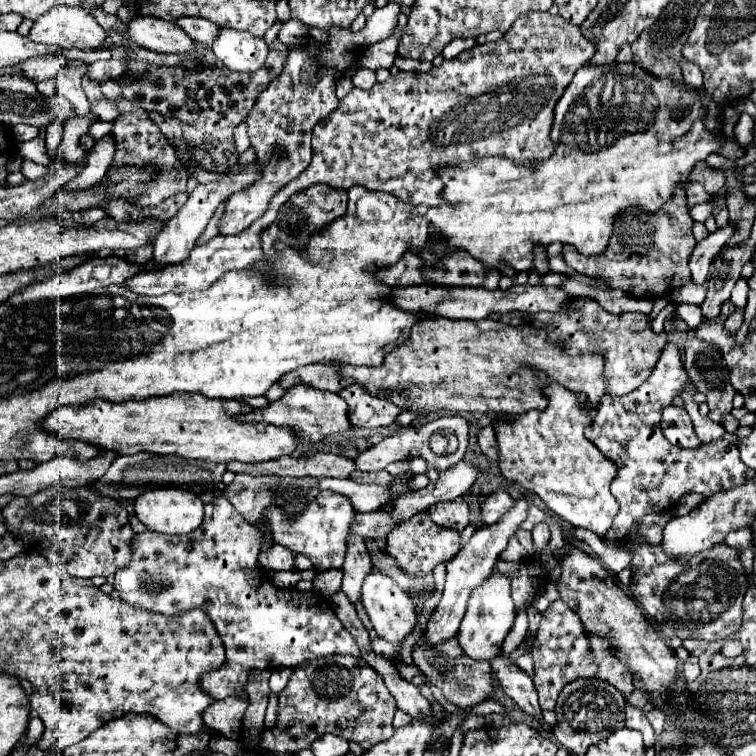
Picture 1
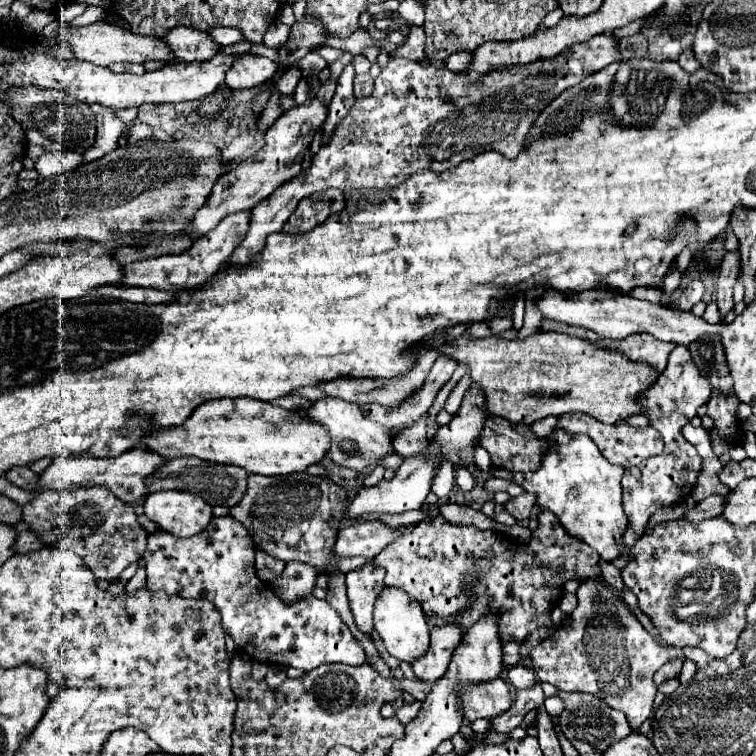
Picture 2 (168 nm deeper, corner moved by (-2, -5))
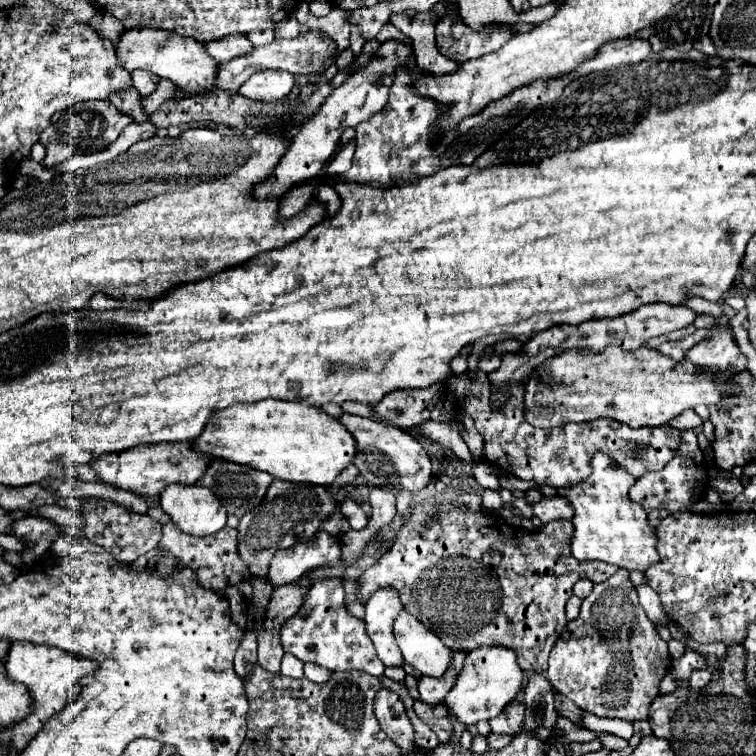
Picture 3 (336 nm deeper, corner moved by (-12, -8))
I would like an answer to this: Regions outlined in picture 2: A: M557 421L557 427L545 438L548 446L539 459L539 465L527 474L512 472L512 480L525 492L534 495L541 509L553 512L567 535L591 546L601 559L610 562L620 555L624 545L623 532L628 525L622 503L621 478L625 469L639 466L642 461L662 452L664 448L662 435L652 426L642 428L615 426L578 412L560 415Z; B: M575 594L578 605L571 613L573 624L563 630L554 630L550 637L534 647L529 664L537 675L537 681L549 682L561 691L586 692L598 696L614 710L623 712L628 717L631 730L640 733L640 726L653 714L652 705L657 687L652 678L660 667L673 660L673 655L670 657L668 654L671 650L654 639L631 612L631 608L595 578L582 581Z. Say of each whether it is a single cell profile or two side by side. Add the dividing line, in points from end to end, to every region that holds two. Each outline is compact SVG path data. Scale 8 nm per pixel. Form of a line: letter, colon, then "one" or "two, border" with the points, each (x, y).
A: two, border (556, 427), (570, 432), (584, 432), (609, 461), (624, 469)
B: one

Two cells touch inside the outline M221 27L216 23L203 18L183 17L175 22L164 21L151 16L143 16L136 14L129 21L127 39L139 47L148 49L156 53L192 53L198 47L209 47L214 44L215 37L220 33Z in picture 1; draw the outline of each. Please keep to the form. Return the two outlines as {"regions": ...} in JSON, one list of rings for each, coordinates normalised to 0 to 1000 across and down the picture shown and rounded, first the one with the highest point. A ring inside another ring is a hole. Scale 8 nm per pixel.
{"regions":[[[[180,19],[171,28],[168,52],[206,70],[254,70],[263,60],[233,29]]],[[[242,22],[231,28],[233,33],[241,36],[243,42],[265,62],[276,62],[283,58],[284,49],[291,44],[292,36],[286,30],[269,24]]]]}

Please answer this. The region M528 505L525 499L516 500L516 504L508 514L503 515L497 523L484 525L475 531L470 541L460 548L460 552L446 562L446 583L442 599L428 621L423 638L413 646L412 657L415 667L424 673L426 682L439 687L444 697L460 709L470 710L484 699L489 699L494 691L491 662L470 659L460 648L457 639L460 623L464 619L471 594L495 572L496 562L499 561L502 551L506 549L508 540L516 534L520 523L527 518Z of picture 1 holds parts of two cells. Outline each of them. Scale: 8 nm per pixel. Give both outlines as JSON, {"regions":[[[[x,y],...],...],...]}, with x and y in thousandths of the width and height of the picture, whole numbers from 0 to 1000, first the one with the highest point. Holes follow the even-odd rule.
{"regions":[[[[694,660],[683,661],[683,667],[672,680],[665,681],[657,692],[640,694],[628,702],[624,712],[620,713],[622,716],[608,725],[608,730],[604,730],[598,741],[590,743],[590,771],[586,778],[585,792],[577,800],[577,806],[574,806],[574,811],[571,811],[566,828],[560,837],[558,847],[562,849],[562,854],[577,854],[577,852],[604,841],[623,786],[655,757],[656,743],[660,742],[664,729],[669,726],[672,714],[683,706],[688,692],[697,685],[698,668],[700,665]]],[[[604,841],[589,847],[577,854],[562,854],[560,847],[554,847],[546,854],[545,869],[549,882],[553,882],[562,893],[566,905],[582,910],[587,922],[608,938],[622,939],[627,933],[638,930],[651,919],[653,892],[649,876],[632,876],[615,868],[608,857]]]]}

